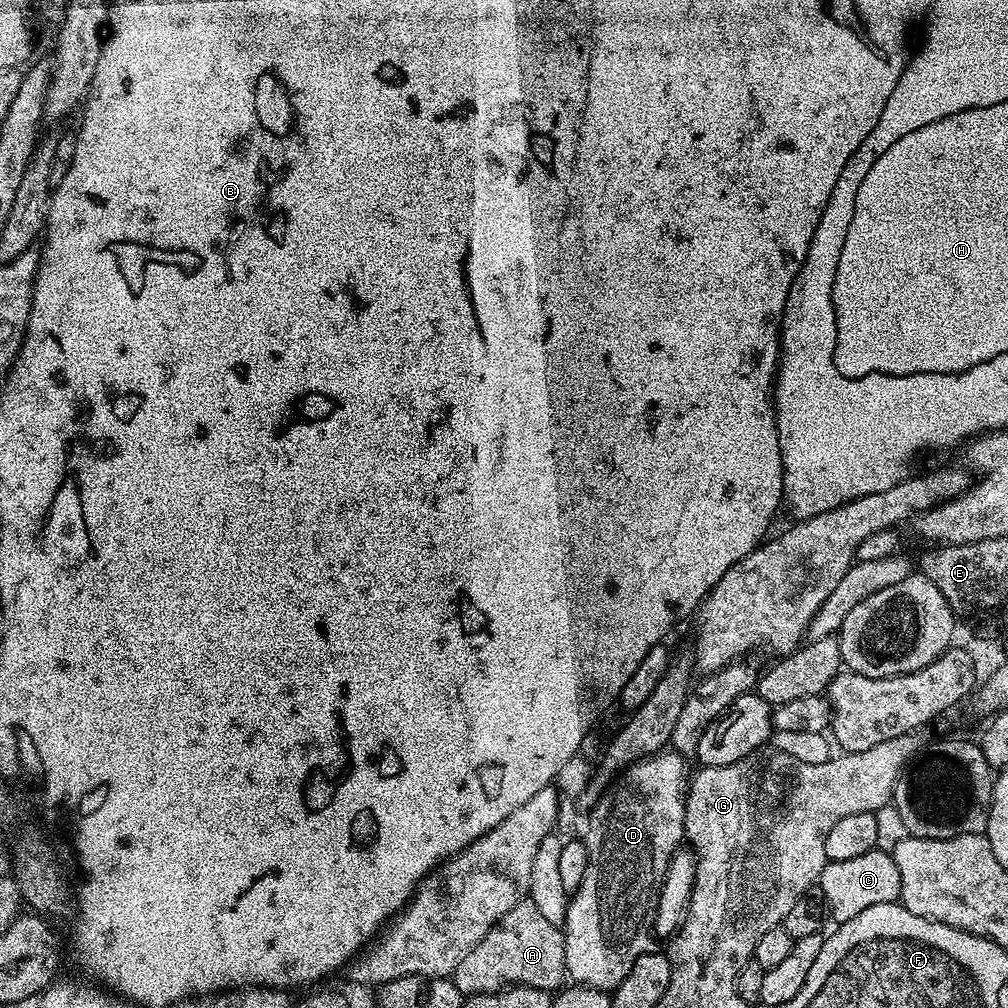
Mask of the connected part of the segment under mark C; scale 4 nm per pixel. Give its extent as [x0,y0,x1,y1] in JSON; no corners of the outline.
[818,850,902,925]

